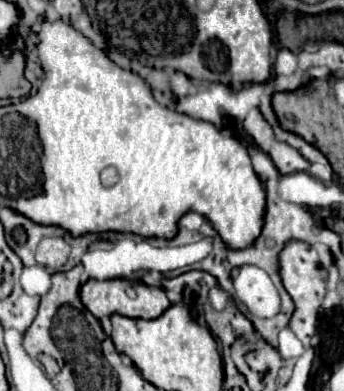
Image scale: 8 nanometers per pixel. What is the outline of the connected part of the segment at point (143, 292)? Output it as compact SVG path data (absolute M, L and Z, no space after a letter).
M111 278L111 280L87 280L81 290L79 298L83 298L83 306L95 314L95 318L121 314L129 318L157 318L169 308L169 300L163 292L163 288L157 286L145 286L141 282L129 282L125 278Z

